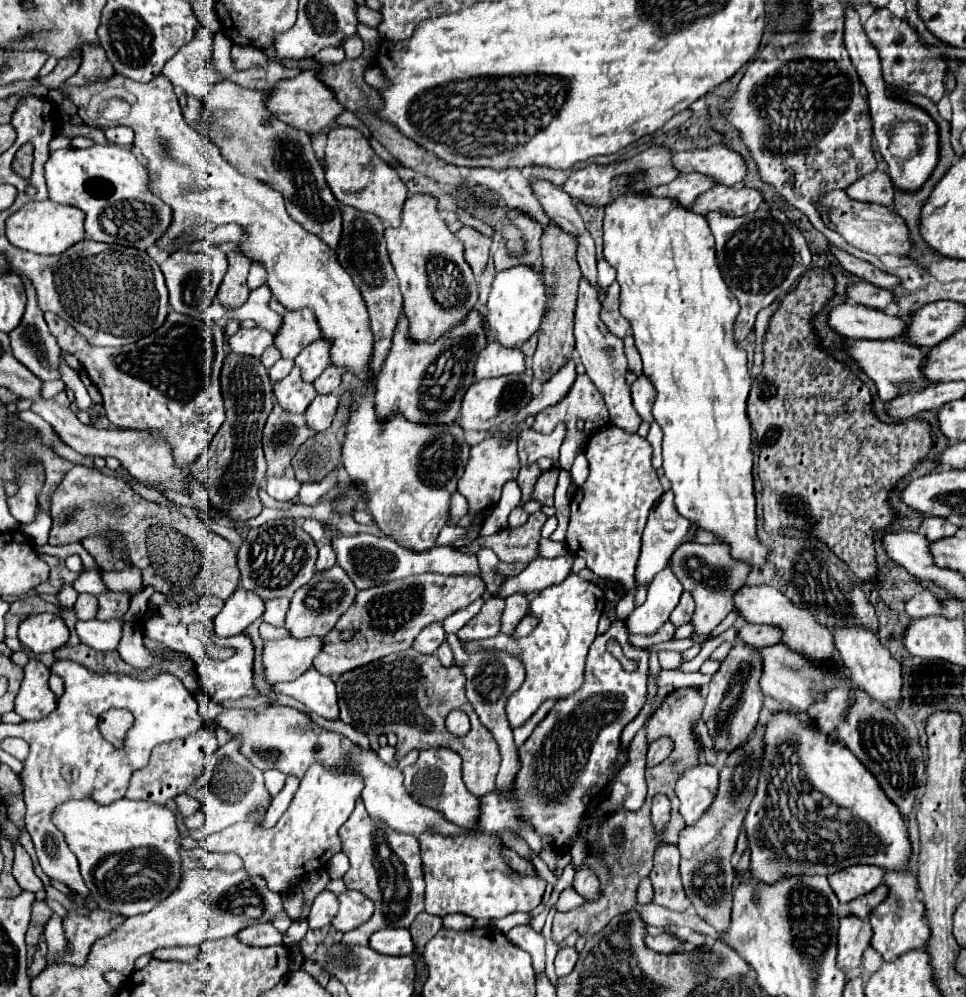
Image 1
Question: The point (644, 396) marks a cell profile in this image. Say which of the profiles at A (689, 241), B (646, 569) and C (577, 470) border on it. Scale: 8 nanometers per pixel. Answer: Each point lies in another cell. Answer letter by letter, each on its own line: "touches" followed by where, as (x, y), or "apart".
A: touches (653, 391)
B: apart
C: apart

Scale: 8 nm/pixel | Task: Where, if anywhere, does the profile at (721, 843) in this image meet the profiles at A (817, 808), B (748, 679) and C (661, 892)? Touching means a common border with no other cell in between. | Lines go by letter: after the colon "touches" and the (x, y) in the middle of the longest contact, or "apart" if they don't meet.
A: touches (757, 778)
B: touches (746, 741)
C: touches (680, 876)

